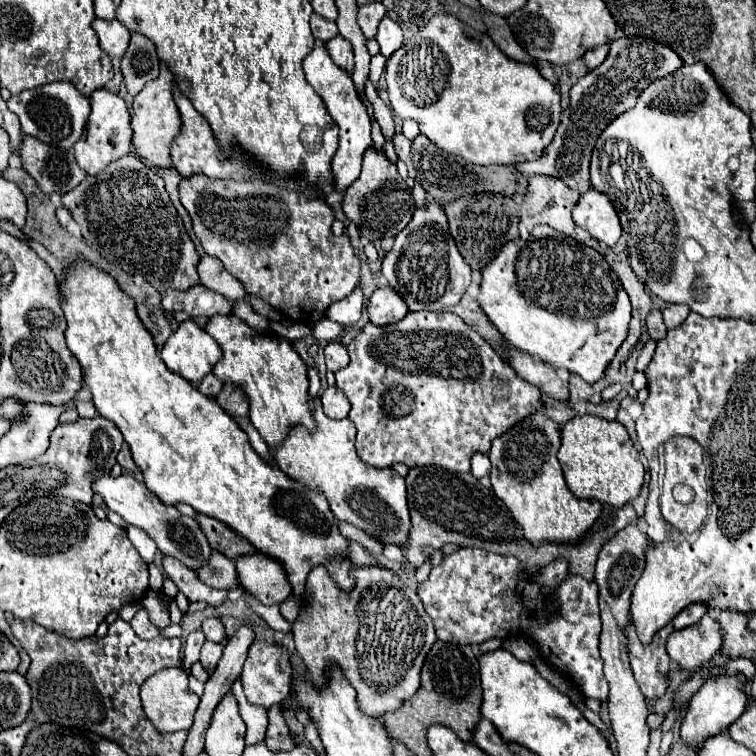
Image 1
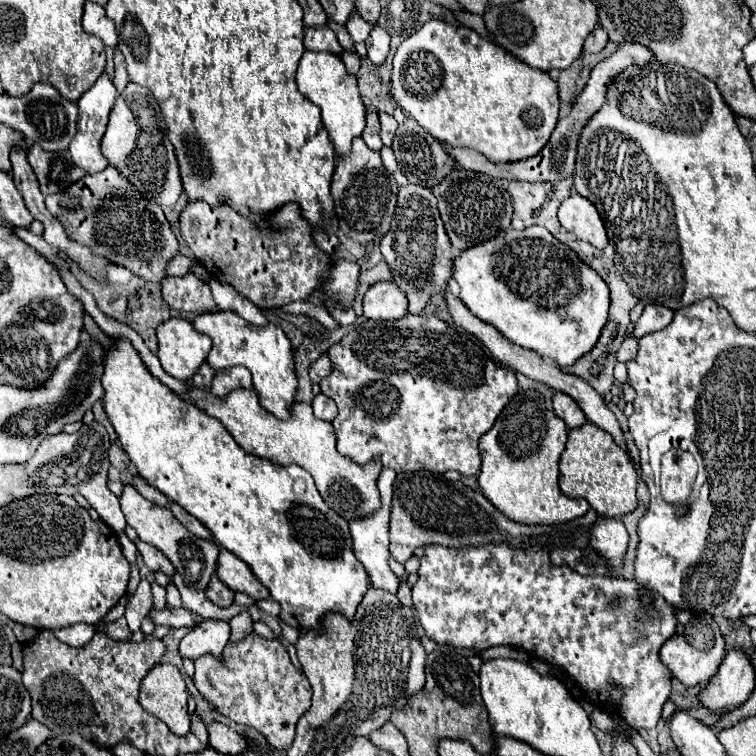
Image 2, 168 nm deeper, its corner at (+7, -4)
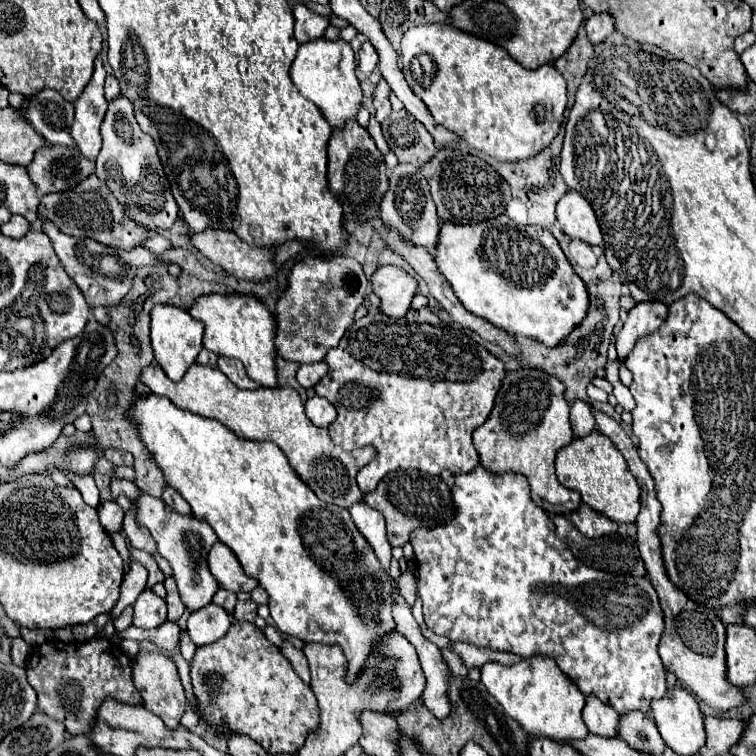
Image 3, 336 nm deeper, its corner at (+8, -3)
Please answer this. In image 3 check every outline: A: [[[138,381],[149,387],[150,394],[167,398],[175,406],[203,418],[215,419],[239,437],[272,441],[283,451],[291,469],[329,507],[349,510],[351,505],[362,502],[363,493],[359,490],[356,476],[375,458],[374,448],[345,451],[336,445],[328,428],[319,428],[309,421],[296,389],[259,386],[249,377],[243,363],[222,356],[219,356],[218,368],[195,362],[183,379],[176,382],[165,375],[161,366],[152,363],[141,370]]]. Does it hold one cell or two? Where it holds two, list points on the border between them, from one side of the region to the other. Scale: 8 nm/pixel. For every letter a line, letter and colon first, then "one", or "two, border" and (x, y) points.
A: two, border (218, 367), (240, 388), (253, 389), (260, 386)

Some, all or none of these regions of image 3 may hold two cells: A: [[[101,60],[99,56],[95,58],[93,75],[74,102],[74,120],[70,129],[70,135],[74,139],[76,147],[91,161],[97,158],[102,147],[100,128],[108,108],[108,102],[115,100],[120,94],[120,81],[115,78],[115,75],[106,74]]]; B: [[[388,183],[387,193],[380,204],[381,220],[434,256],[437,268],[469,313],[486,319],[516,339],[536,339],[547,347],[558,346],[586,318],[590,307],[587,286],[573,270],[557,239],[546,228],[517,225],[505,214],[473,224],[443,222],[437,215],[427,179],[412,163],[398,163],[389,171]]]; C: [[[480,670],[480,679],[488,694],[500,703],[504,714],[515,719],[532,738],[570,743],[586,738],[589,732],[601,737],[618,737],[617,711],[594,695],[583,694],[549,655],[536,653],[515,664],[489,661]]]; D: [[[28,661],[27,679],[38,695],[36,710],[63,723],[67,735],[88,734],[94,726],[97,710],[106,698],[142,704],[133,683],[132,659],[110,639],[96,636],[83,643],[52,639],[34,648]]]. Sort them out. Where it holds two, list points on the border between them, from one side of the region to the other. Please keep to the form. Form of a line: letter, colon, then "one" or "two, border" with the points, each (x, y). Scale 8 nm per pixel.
A: two, border (106, 74), (103, 84), (103, 96), (108, 101)
B: two, border (440, 220), (438, 237), (433, 254)
C: two, border (586, 696), (581, 716), (589, 731)
D: one

